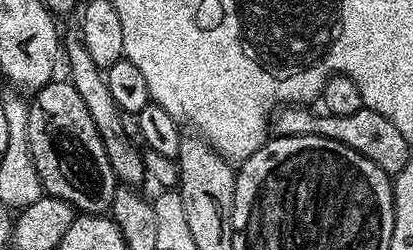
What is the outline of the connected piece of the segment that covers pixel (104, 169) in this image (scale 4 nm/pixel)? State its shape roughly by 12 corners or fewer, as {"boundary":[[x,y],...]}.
{"boundary":[[71,81],[35,91],[29,150],[45,195],[107,215],[118,185]]}

